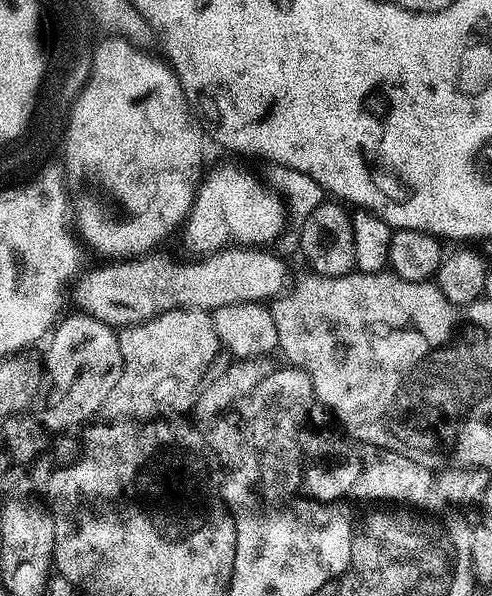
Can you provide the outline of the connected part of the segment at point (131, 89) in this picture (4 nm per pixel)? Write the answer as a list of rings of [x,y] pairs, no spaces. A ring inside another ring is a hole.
[[[128,39],[104,40],[94,48],[91,75],[67,116],[61,151],[67,154],[66,182],[73,191],[75,186],[76,193],[91,206],[76,211],[74,208],[73,223],[78,238],[97,254],[104,255],[104,260],[122,261],[154,252],[162,239],[186,224],[201,182],[199,166],[203,163],[205,127],[185,97],[174,70],[162,58],[154,59]]]

